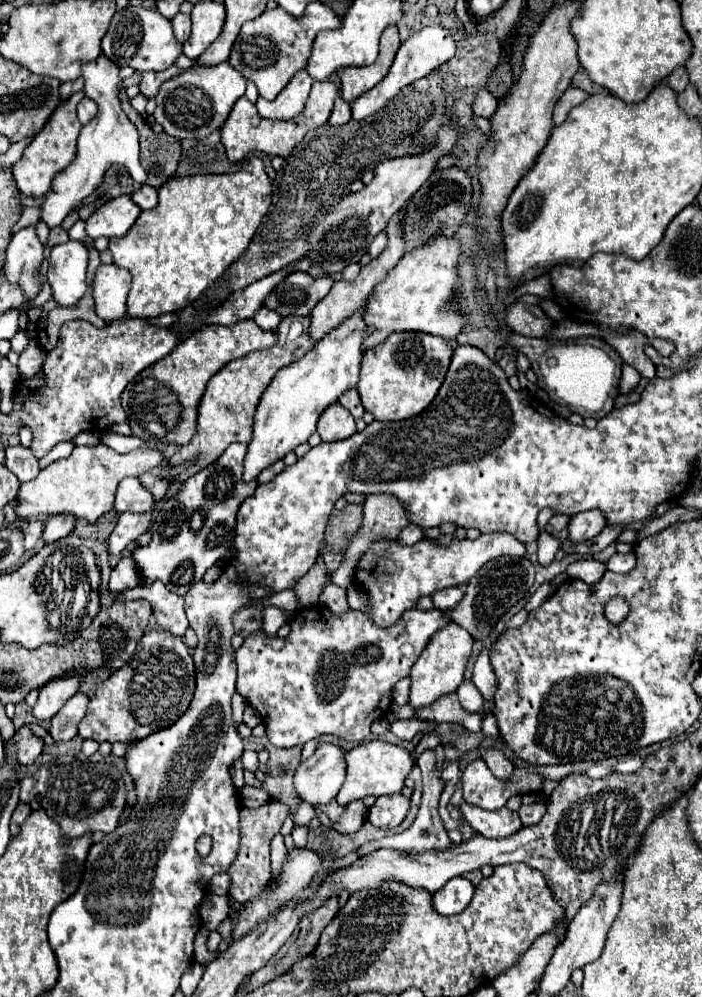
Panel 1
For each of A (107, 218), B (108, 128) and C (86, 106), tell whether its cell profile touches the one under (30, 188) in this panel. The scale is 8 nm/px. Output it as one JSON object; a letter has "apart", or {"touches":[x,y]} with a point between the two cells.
{"A":"apart","B":{"touches":[69,165]},"C":{"touches":[76,112]}}

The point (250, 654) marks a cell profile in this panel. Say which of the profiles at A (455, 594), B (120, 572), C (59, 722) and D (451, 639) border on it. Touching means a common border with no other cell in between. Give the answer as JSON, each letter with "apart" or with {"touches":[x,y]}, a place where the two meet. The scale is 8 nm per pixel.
{"A":{"touches":[440,609]},"B":"apart","C":"apart","D":{"touches":[428,644]}}

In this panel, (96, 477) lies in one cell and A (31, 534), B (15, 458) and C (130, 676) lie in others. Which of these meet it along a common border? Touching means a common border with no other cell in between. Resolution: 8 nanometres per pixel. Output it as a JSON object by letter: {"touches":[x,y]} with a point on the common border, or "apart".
{"A":{"touches":[33,519]},"B":{"touches":[32,478]},"C":"apart"}

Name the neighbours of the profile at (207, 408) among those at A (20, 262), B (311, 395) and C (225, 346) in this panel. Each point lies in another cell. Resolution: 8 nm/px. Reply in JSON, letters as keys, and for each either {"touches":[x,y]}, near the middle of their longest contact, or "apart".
{"A":"apart","B":{"touches":[268,385]},"C":{"touches":[214,376]}}

